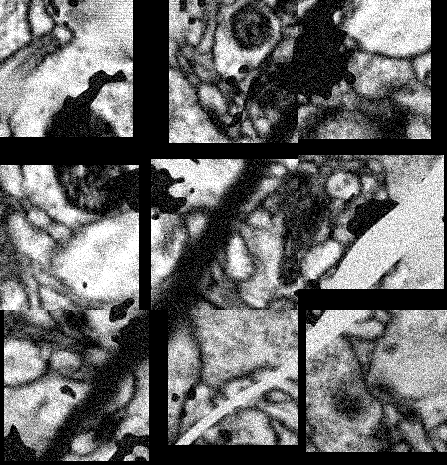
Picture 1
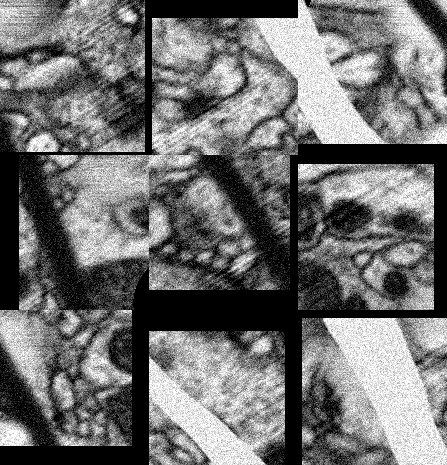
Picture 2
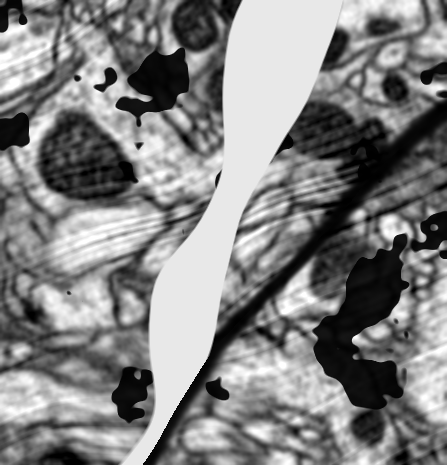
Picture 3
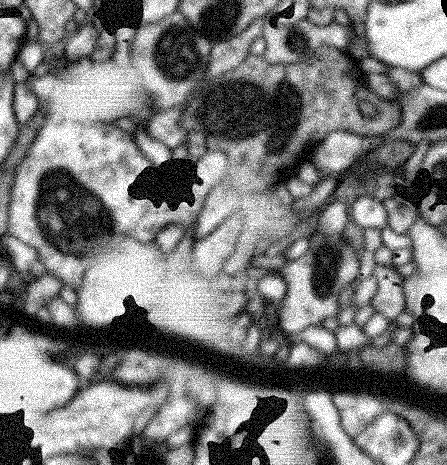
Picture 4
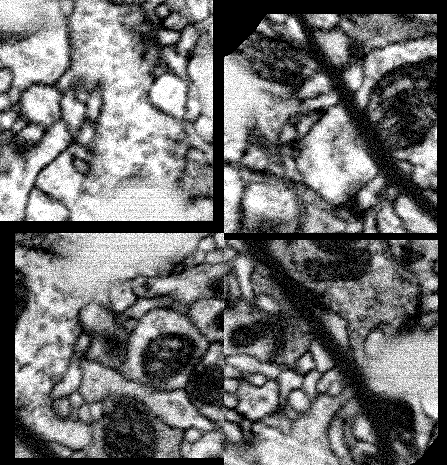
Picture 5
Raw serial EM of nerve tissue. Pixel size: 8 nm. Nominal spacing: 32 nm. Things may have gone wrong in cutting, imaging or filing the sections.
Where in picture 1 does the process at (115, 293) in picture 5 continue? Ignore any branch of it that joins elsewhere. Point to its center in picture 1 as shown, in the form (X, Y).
(195, 30)

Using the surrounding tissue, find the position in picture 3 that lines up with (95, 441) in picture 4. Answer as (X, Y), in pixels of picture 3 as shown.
(10, 416)

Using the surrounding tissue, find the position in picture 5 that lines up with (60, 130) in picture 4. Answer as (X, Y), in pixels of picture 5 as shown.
(60, 274)

